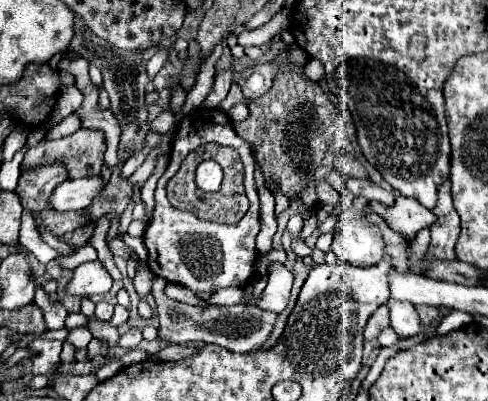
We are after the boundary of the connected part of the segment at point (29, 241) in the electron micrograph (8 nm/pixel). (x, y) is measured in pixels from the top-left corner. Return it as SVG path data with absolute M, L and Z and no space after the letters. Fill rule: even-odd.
M24 209L21 217L21 246L27 248L41 264L45 264L47 260L53 260L57 256L57 252L53 248L49 248L43 238L37 234L37 228L33 226L33 218L31 211Z

